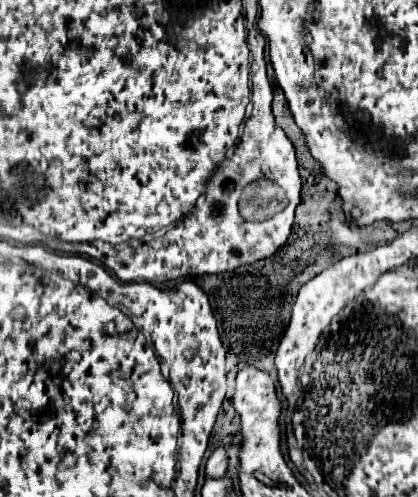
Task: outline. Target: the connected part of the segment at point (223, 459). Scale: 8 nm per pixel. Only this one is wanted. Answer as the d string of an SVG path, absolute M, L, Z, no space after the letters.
M218 448L212 452L212 456L206 462L204 474L206 478L220 478L226 474L226 464L228 464L228 456L224 452L224 448Z

